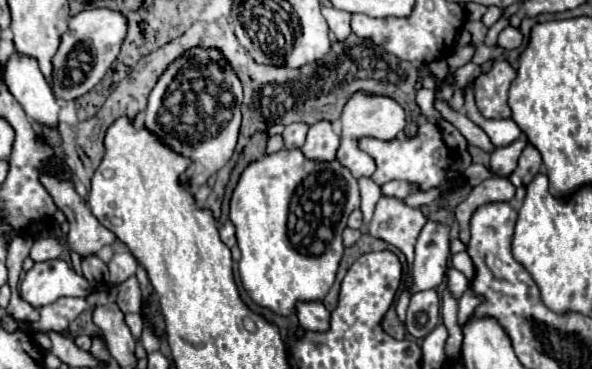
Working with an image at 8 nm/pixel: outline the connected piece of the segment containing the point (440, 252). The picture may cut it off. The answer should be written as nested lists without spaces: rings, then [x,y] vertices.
[[[426,222],[416,242],[416,256],[412,264],[412,284],[410,294],[438,288],[446,276],[450,228],[438,222]]]

